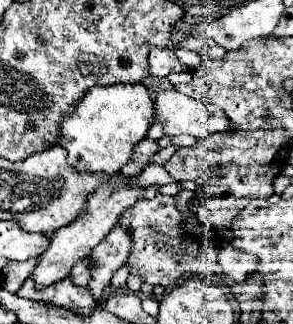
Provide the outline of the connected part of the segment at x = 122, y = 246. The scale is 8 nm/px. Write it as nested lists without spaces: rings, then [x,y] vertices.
[[[116,225],[108,237],[96,245],[90,253],[90,259],[94,261],[94,275],[87,286],[92,291],[94,300],[100,304],[103,299],[104,287],[110,283],[112,273],[122,267],[130,255],[132,247],[132,237],[130,231],[124,229],[122,225]]]

